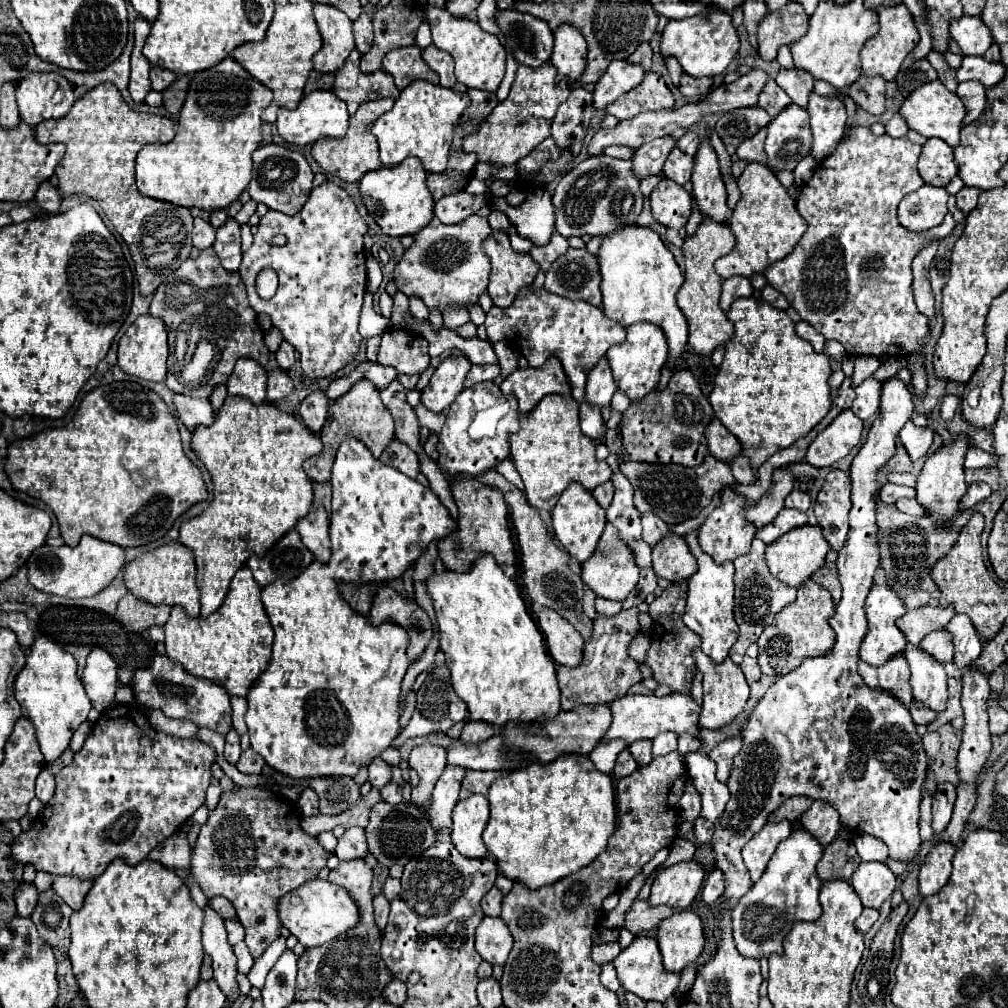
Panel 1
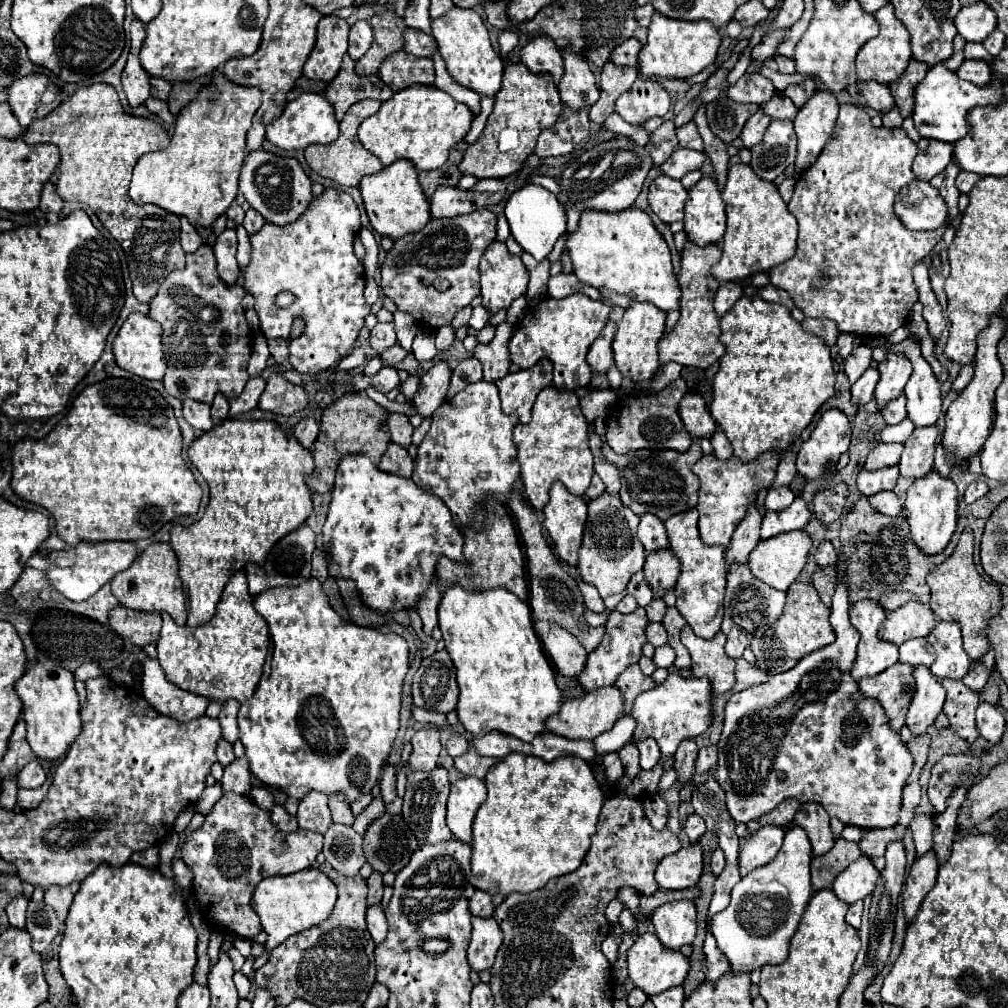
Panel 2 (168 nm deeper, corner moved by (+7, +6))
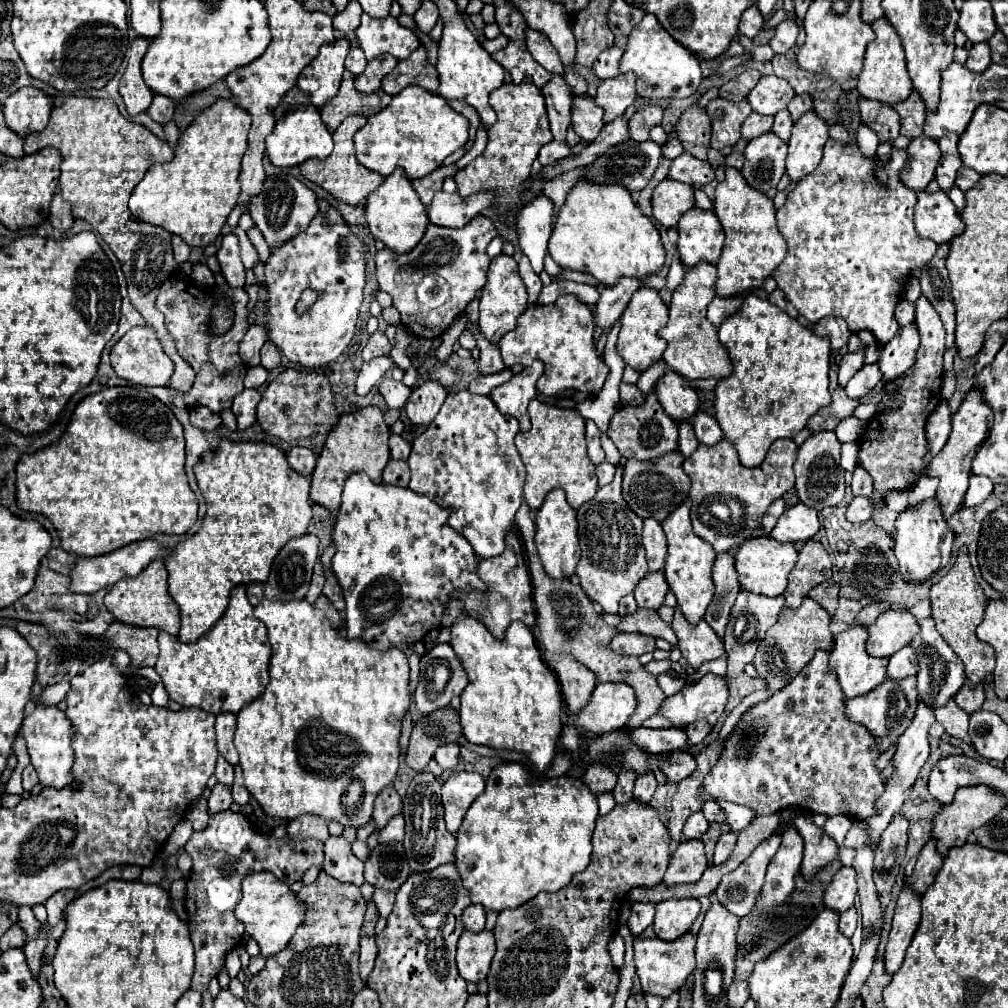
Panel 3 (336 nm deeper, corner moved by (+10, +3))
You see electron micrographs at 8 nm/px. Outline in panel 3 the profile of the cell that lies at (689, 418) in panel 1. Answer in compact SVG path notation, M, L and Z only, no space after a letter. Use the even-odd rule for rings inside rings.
M650 392L644 404L640 406L630 406L630 404L618 406L616 414L610 420L608 436L610 440L614 438L614 446L618 448L620 456L624 458L652 460L652 458L660 458L668 452L678 450L678 424L666 416L656 392Z

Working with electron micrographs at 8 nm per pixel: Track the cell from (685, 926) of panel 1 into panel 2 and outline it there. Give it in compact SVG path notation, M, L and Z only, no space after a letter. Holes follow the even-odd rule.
M673 901L657 907L651 917L655 935L667 949L681 949L693 943L697 931L697 909L693 901Z

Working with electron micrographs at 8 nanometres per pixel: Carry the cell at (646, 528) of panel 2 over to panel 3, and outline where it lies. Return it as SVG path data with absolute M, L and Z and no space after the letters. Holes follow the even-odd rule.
M646 518L644 520L644 532L642 532L642 546L646 550L646 560L650 572L662 570L664 568L664 558L666 558L666 536L660 526L660 522Z

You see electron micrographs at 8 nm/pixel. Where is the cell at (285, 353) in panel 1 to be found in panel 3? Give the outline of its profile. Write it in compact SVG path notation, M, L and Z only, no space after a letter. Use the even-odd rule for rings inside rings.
M266 342L266 344L262 346L260 358L262 358L260 364L262 364L266 370L272 370L272 368L276 368L276 366L280 364L280 352L276 350L276 346L272 346L272 342Z

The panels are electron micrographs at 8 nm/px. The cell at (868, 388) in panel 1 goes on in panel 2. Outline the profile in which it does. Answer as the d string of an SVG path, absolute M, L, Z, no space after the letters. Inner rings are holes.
M869 367L861 379L857 383L853 383L851 387L851 401L855 405L865 405L871 401L873 397L873 391L877 387L877 381L879 381L879 371L875 367Z

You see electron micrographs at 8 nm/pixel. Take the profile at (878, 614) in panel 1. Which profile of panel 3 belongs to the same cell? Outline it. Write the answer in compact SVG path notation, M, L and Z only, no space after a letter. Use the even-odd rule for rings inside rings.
M852 624L848 630L840 632L834 640L834 650L830 654L830 666L836 670L846 698L868 694L870 690L874 690L878 684L882 684L886 680L888 658L870 656L866 652L866 638L868 638L868 628L862 624Z

